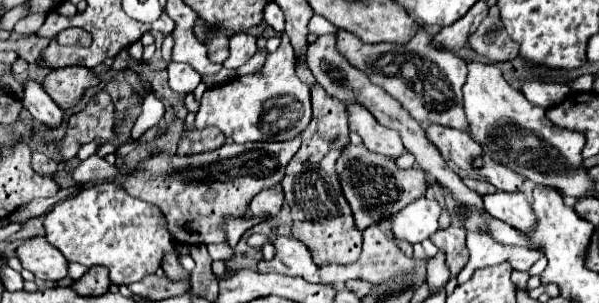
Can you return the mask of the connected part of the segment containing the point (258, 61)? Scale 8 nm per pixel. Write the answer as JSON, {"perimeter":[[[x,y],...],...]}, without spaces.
{"perimeter":[[[257,49],[257,53],[255,53],[245,65],[241,65],[241,67],[237,69],[237,75],[251,75],[251,73],[257,73],[257,71],[263,67],[267,55],[269,55],[267,49]]]}

